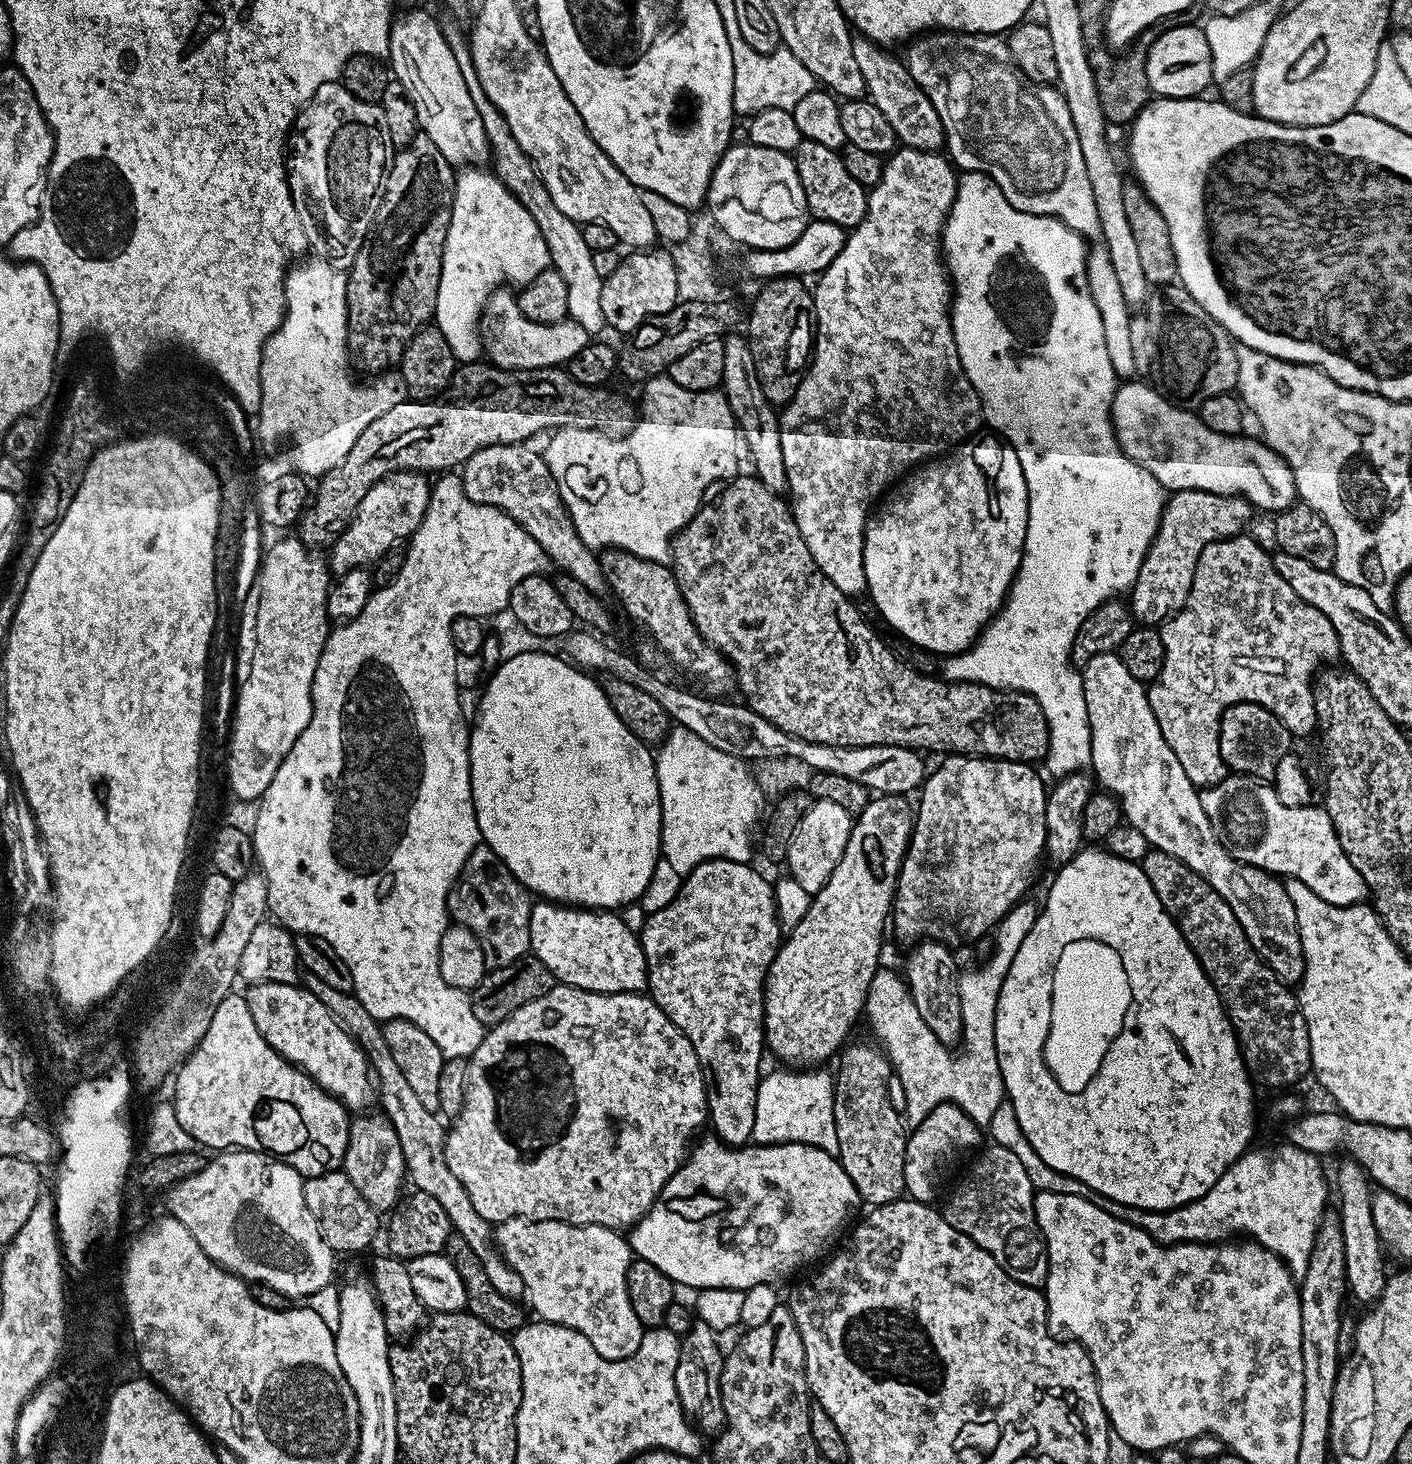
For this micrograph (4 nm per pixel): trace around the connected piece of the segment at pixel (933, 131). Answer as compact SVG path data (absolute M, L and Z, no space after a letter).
M859 34L853 35L851 49L858 70L862 73L867 97L885 115L886 122L894 129L897 141L907 148L939 151L945 145L944 127L934 104L914 82L907 65L901 59L899 61L884 53L887 51L881 45Z

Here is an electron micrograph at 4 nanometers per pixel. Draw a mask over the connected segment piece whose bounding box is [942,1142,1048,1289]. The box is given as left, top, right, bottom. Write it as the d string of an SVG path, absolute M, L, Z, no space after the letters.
M995 1142L989 1145L988 1149L985 1147L975 1157L977 1160L973 1162L972 1169L965 1174L964 1181L953 1190L948 1205L942 1208L942 1214L946 1222L954 1226L954 1230L966 1234L966 1238L973 1240L978 1246L982 1246L982 1250L993 1256L998 1266L1002 1266L1002 1270L1010 1274L1010 1278L1031 1288L1043 1289L1044 1283L1048 1280L1048 1244L1044 1241L1036 1221L1036 1192L1030 1175L1018 1162L1018 1154L1014 1154L1014 1150L1006 1150Z

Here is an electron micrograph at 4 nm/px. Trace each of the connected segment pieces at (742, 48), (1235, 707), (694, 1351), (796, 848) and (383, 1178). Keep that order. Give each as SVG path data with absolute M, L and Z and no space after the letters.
M732 14L725 15L726 38L730 42L730 50L734 54L734 98L733 113L748 112L755 114L767 108L780 107L791 110L795 104L802 102L806 94L817 91L818 81L798 58L786 47L779 47L772 53L758 53L743 41L738 22Z
M1232 704L1220 719L1220 753L1233 773L1271 781L1278 762L1289 755L1292 743L1294 737L1287 726L1261 704Z
M703 1322L693 1323L689 1332L680 1341L680 1361L678 1370L674 1370L674 1386L684 1406L684 1415L705 1437L715 1438L724 1431L724 1407L720 1379L724 1369L725 1353L720 1353L720 1344L716 1341L717 1329Z
M816 800L810 810L806 810L802 822L798 822L798 830L794 830L790 838L786 861L786 867L792 871L789 872L790 879L798 882L798 886L802 886L802 890L809 894L822 890L846 850L853 823L853 813L842 810L842 806L837 806L835 802Z
M380 1112L373 1114L355 1117L349 1123L347 1150L341 1167L372 1208L377 1213L386 1214L393 1211L399 1203L398 1196L406 1178L407 1168L401 1142L393 1124L387 1115Z

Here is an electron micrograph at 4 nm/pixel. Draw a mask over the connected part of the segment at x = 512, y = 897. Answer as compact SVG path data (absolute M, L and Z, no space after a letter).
M481 842L470 858L466 858L459 878L452 885L452 893L448 896L448 914L455 923L466 926L466 930L478 938L489 969L494 969L510 966L510 962L529 955L533 903L528 889L518 882L518 878L514 878L514 874L510 874L502 858Z

